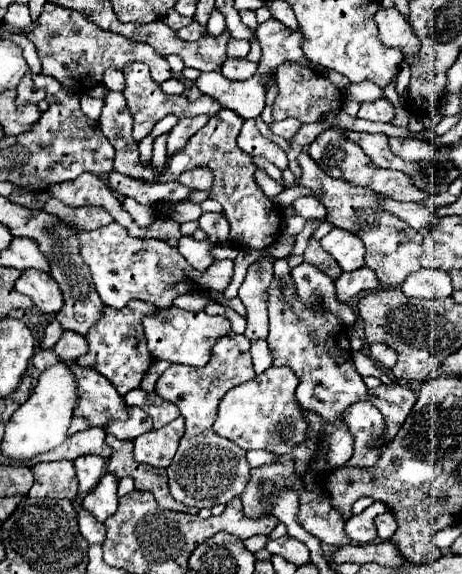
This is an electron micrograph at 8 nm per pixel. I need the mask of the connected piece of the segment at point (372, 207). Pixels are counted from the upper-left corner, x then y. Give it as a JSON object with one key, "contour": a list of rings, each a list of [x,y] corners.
{"contour":[[[302,151],[298,155],[298,163],[302,167],[302,179],[298,181],[298,185],[322,191],[322,197],[318,197],[318,199],[328,209],[328,221],[332,221],[340,229],[346,229],[346,231],[358,235],[364,241],[366,267],[370,267],[378,275],[378,279],[384,287],[400,287],[402,281],[410,273],[420,269],[418,257],[424,251],[422,249],[422,235],[416,229],[412,229],[410,225],[406,225],[404,221],[400,221],[398,217],[384,213],[378,207],[378,203],[374,201],[376,193],[372,189],[356,187],[356,185],[350,185],[342,179],[332,179],[330,175],[326,175],[318,167],[318,163],[306,151]]]}

